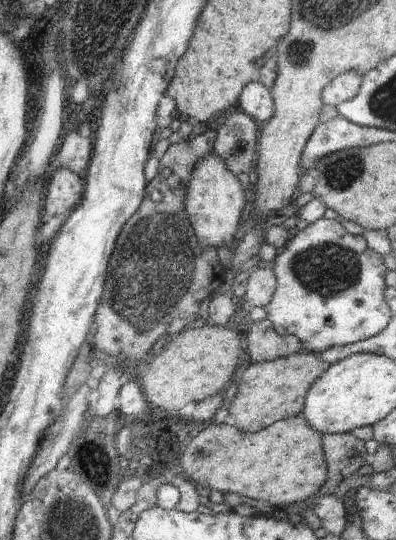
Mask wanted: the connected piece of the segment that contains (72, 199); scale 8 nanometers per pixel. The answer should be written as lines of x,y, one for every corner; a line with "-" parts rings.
60,168
50,176
44,200
44,212
50,216
68,216
79,205
84,194
84,178
71,170

